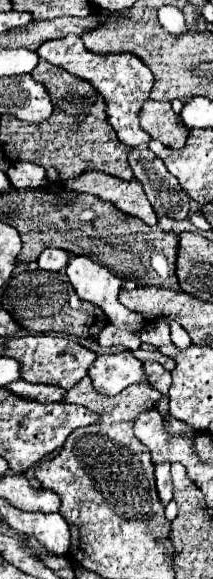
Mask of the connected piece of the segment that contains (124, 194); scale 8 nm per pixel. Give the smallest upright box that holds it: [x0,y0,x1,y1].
[66,170,158,226]

